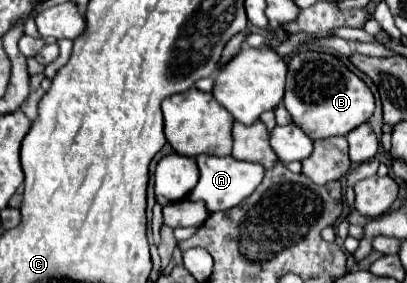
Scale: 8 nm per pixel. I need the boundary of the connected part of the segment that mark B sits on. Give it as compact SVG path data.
M304 51L294 55L288 63L284 107L292 115L292 121L310 139L326 139L346 135L358 125L366 123L374 113L374 95L370 87L338 57L330 53Z

